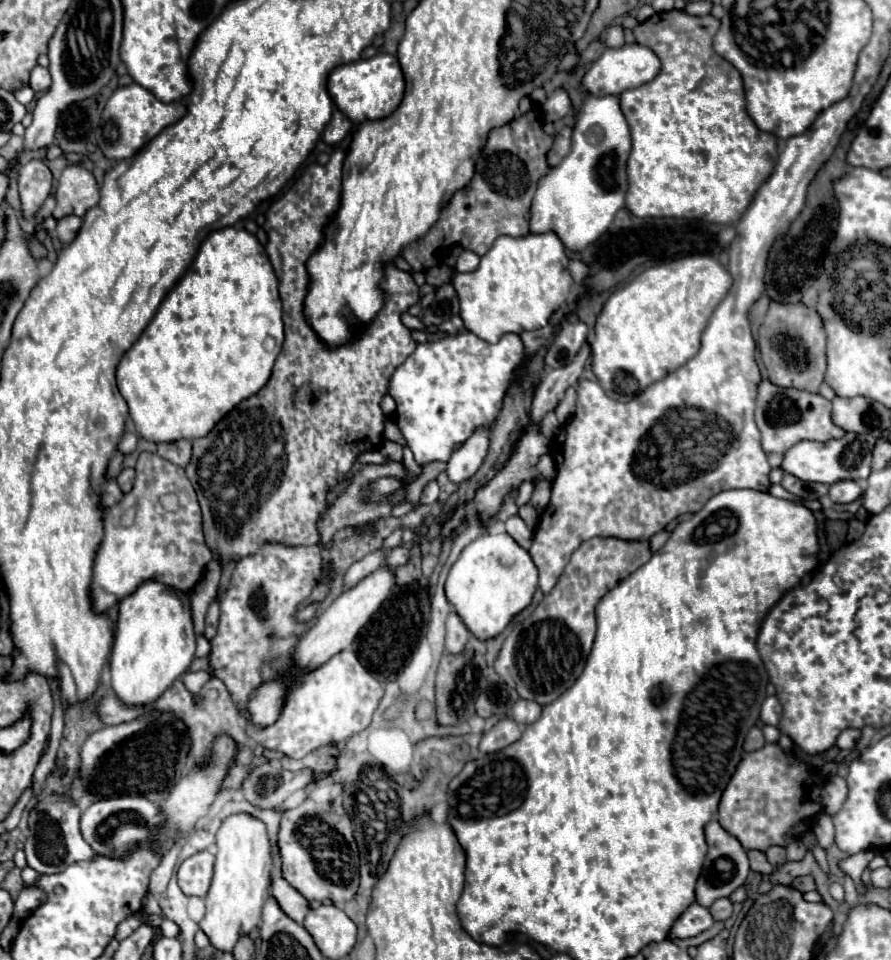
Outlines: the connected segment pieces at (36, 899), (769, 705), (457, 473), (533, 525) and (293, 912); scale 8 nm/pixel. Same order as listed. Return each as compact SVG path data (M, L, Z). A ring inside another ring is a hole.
M23 889L23 891L19 893L19 897L15 899L13 919L15 919L15 921L27 919L43 901L45 901L45 893L43 893L43 891L39 891L39 889Z
M767 697L765 703L761 705L761 721L765 725L775 725L779 723L781 719L781 703L777 697Z
M489 429L475 431L473 437L469 437L457 451L453 451L451 459L447 461L447 477L451 483L463 483L469 477L475 475L475 471L481 467L485 455L489 449Z
M527 503L525 507L521 507L521 509L519 509L519 515L521 515L521 519L527 523L527 527L529 527L531 531L537 529L537 525L539 525L539 513L535 511L533 505Z
M273 847L273 881L271 881L271 895L279 901L281 909L293 921L303 923L305 915L309 913L309 901L281 877L281 855L279 855L279 849L277 847Z

